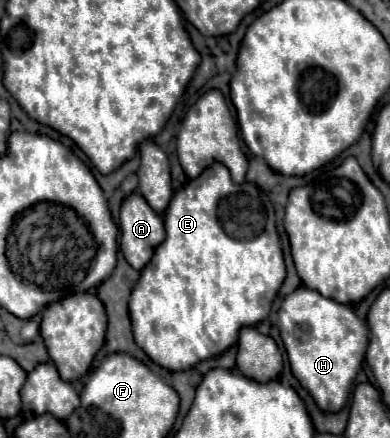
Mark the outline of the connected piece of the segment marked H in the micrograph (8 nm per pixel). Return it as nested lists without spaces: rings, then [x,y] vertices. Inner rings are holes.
[[[298,287],[286,295],[278,311],[278,329],[286,347],[290,367],[300,385],[328,413],[340,411],[350,395],[352,381],[360,369],[368,347],[368,327],[356,317],[352,307],[336,303],[314,289]]]

